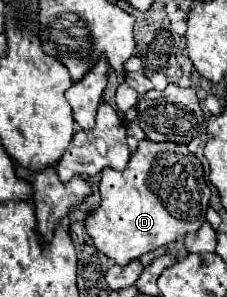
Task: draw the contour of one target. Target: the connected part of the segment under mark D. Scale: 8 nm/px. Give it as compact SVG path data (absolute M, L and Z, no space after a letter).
M148 139L140 141L124 171L104 169L100 173L100 195L102 203L96 211L92 211L92 215L88 215L86 231L92 237L96 249L122 267L152 249L164 247L192 231L198 231L206 221L206 211L210 207L210 187L204 181L204 169L198 157L192 155L186 145L154 143Z

